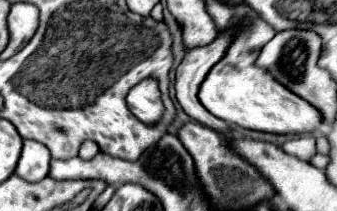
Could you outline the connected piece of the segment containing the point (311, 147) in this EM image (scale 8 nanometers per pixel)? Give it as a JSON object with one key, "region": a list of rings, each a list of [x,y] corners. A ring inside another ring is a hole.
{"region":[[[297,136],[297,138],[291,138],[291,140],[287,140],[287,144],[285,144],[283,150],[287,154],[291,154],[291,156],[309,160],[317,152],[315,150],[315,138],[313,136]]]}

